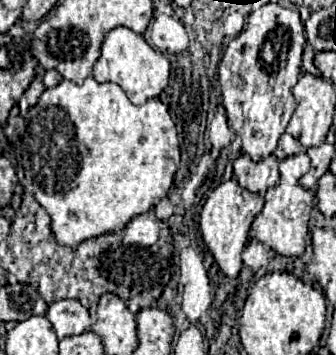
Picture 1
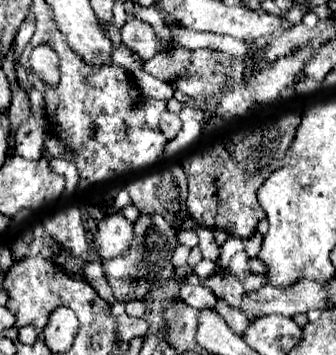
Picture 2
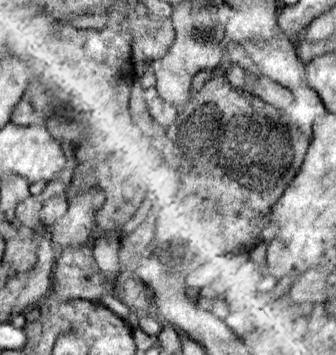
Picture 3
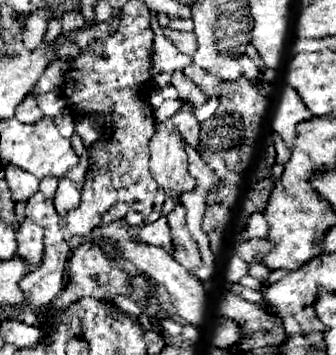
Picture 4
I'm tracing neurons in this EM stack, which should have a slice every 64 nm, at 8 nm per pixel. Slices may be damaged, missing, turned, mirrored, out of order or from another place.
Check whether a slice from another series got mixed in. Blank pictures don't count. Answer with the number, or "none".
1

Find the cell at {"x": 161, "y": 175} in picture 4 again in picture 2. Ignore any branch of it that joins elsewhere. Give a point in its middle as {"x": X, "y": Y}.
{"x": 162, "y": 186}

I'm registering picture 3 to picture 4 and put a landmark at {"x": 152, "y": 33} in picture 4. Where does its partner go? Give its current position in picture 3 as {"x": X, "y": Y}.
{"x": 130, "y": 23}

